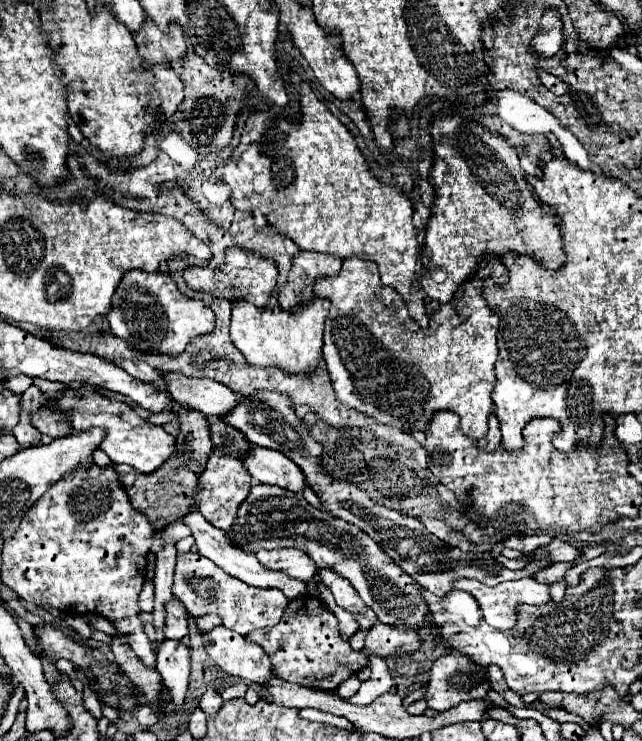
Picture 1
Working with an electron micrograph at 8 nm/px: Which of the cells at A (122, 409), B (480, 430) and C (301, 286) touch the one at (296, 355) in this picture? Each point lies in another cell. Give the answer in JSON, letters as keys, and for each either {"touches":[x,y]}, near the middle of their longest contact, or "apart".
{"A":"apart","B":{"touches":[324,322]},"C":{"touches":[296,306]}}

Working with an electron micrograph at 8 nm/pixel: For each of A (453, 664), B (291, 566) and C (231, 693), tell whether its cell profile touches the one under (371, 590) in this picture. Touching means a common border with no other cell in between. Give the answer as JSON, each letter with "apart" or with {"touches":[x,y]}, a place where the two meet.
{"A":"apart","B":{"touches":[291,547]},"C":"apart"}

